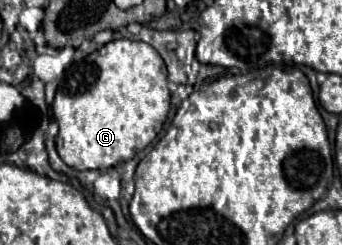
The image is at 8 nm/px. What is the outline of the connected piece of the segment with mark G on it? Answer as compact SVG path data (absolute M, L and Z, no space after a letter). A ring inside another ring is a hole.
M117 39L101 49L93 51L85 59L73 63L55 93L53 115L59 123L61 147L57 147L59 157L73 169L99 169L105 171L117 163L129 161L137 151L145 149L157 133L163 129L163 123L169 113L169 89L167 89L167 67L161 55L143 41Z

